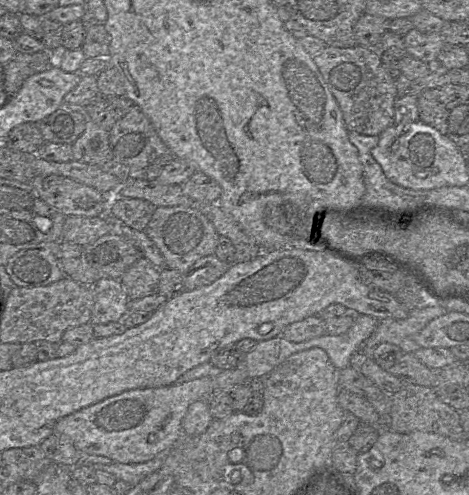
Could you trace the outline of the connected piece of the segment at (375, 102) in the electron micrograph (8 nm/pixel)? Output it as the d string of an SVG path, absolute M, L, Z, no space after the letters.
M359 45L349 48L325 46L321 52L312 56L312 59L342 112L348 132L369 136L379 135L394 123L394 103L397 99L396 79L393 79L384 67L380 59L380 51L376 48L366 48Z

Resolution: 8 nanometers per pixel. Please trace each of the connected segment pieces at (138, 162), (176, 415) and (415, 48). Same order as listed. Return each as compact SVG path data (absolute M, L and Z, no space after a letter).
M137 105L118 119L109 130L109 143L113 160L126 165L129 178L132 179L154 180L162 168L175 158L173 152L159 137L150 119Z
M237 366L213 376L180 384L128 390L59 419L54 426L54 433L67 437L78 450L86 454L105 456L113 462L123 464L146 462L160 452L167 452L183 434L182 421L190 404L205 399L214 390L229 391L234 386L248 381L249 378L243 366Z
M415 28L402 38L407 55L425 63L437 59L445 45L440 33L422 33Z

